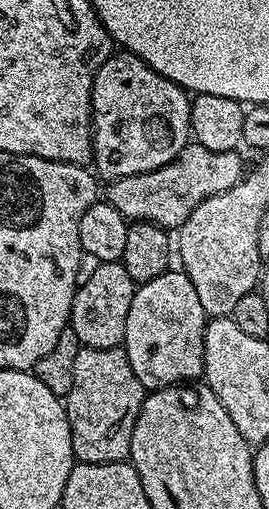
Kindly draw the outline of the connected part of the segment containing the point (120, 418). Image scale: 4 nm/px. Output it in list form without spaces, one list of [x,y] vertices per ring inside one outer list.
[[[79,347],[76,370],[72,370],[72,390],[64,397],[75,461],[79,464],[123,463],[129,457],[132,430],[147,395],[147,389],[142,387],[140,378],[136,378],[121,347]]]

